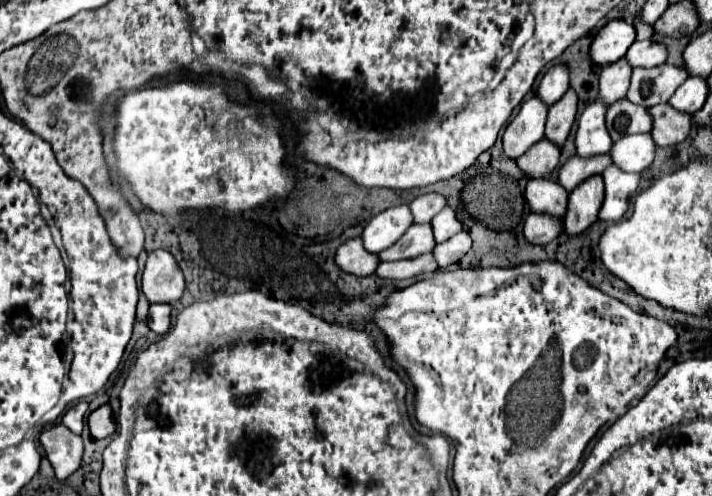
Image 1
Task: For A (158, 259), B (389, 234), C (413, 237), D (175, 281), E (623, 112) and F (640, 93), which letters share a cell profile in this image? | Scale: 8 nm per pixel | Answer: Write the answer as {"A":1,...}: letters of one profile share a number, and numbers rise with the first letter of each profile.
{"A":1,"B":2,"C":3,"D":1,"E":4,"F":5}

